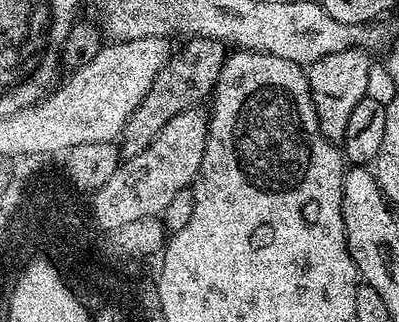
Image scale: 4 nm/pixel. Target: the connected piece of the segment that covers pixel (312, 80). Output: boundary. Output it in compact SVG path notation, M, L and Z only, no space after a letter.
M352 48L325 55L306 66L307 82L319 126L324 137L332 143L342 142L345 127L349 127L349 115L353 115L353 107L357 107L357 103L366 97L366 83L373 62L370 55L366 48Z

